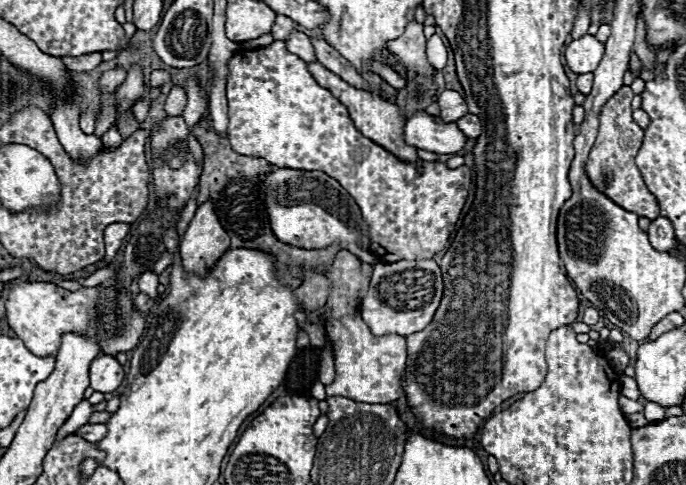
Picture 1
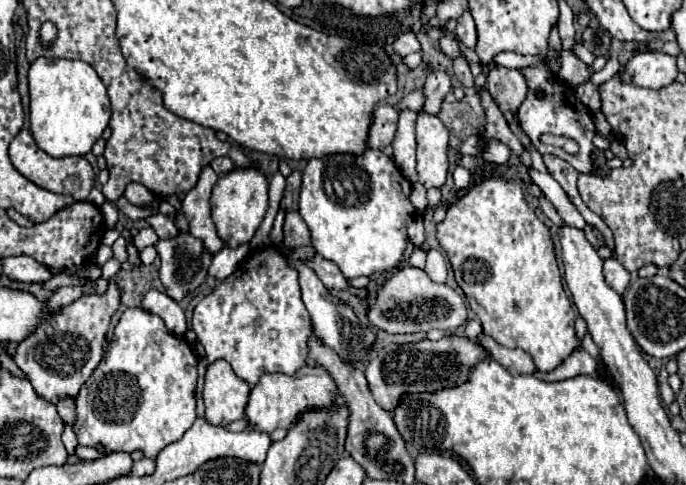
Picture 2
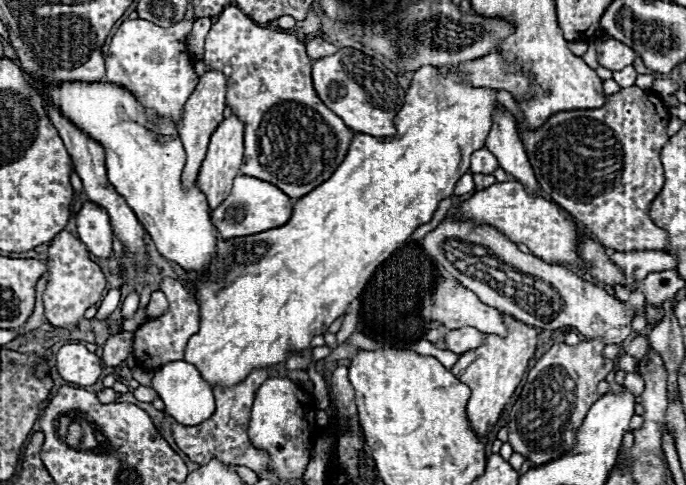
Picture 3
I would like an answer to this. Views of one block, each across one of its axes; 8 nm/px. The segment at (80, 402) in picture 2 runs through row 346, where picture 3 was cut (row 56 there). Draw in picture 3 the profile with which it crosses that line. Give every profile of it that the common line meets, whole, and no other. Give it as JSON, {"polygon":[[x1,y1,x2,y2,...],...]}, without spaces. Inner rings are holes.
{"polygon":[[140,18,122,22,110,40,104,82,134,92,140,106,154,110,158,118,168,118,170,122,180,124,182,108,198,84,198,74,194,72,192,56,186,46,192,24,194,18,184,18,170,28,160,28]]}

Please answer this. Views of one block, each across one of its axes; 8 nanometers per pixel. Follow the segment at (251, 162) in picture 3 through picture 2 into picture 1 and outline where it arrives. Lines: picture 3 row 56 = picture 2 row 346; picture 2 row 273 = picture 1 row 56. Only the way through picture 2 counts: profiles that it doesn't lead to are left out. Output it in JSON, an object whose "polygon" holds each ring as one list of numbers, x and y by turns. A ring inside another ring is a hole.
{"polygon":[[278,40,266,48,234,54,234,58,230,60,230,78,226,84,226,92,232,148,246,156,262,156,278,168,322,170,324,174,338,180,340,186,360,206,362,216,368,222,368,234,372,242,382,244,376,248,382,248,380,252,384,252,384,262,428,260,444,250,456,226,456,220,460,218,472,184,472,170,468,166,450,170,442,162,420,160,418,164,408,164,404,160,396,160,396,156,392,156,388,150,380,148,372,140,368,142,368,138,364,138,352,124,346,106,342,106,326,88,318,86,308,72,306,62,290,54,286,50,286,44]]}

